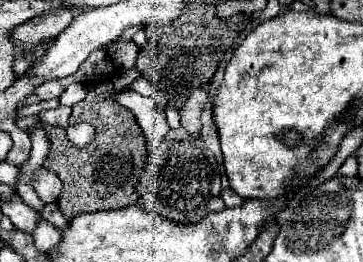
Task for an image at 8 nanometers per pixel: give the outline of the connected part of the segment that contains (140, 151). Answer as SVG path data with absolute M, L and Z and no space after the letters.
M103 81L91 85L83 103L73 107L69 123L89 123L95 129L95 137L85 147L73 147L67 139L63 127L49 127L47 133L51 135L51 151L47 155L45 169L57 173L63 181L61 195L57 199L63 217L71 219L71 215L79 213L93 213L99 209L119 209L129 207L137 201L135 183L143 171L143 163L147 159L145 135L141 125L137 123L131 109L119 105L113 95L115 87L111 81Z

